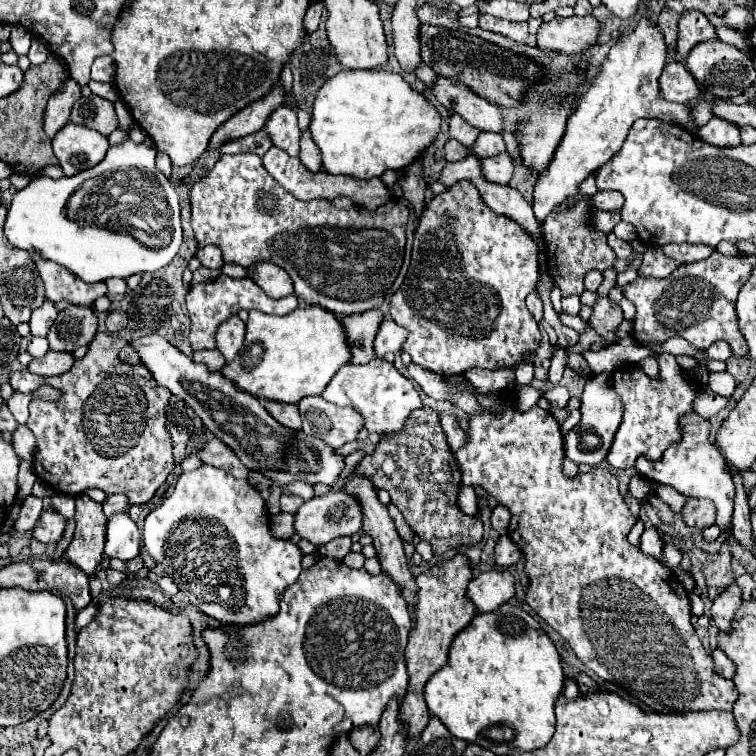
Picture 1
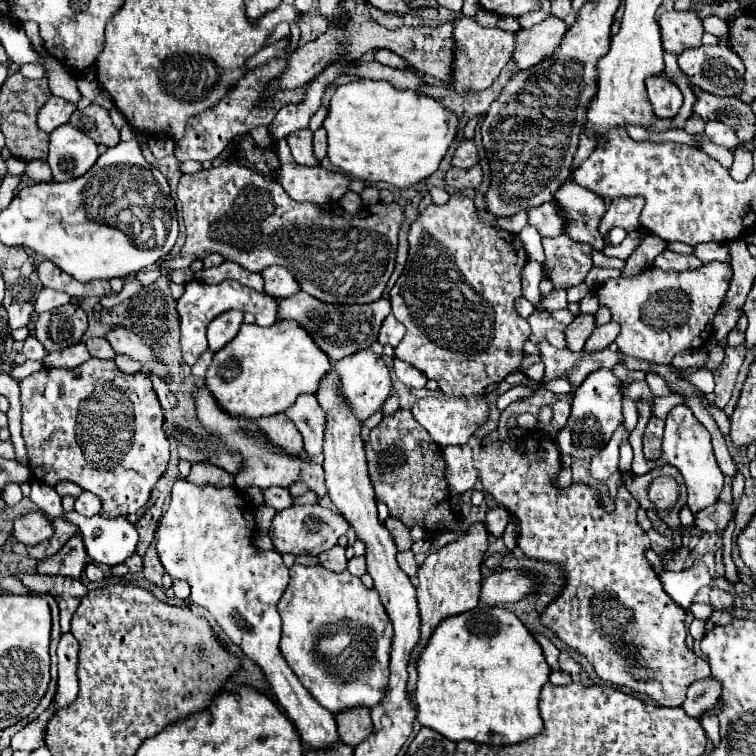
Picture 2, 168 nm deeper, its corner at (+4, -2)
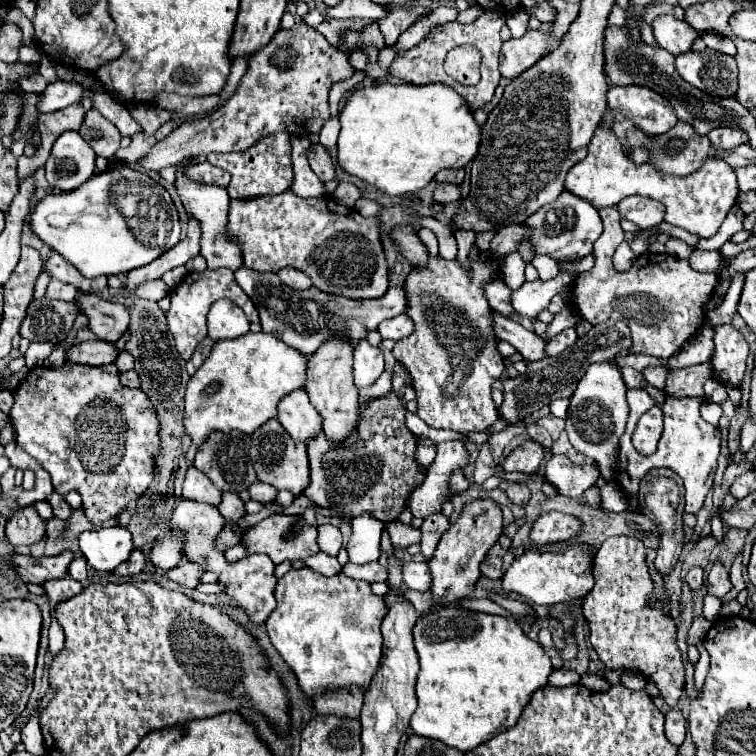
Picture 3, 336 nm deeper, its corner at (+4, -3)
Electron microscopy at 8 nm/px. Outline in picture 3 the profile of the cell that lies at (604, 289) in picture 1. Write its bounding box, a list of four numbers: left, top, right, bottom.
[614,241,636,273]

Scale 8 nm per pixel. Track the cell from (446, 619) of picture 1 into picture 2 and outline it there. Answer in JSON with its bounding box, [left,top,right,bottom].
[408,522,488,694]

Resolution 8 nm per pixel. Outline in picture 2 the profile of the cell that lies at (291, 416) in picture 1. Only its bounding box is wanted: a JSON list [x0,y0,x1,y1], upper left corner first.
[256,414,302,456]

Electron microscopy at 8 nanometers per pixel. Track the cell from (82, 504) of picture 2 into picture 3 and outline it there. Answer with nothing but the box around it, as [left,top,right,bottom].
[46,493,74,519]

